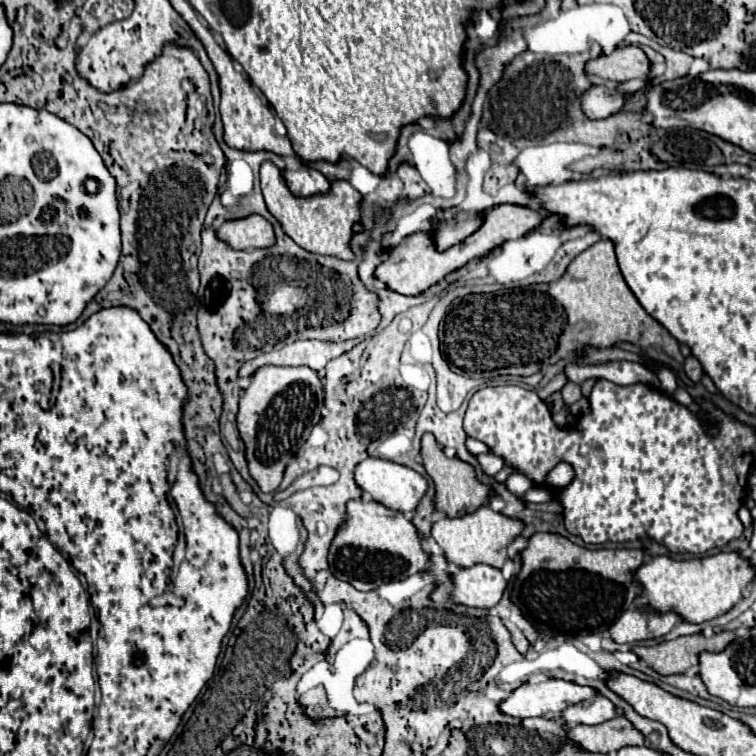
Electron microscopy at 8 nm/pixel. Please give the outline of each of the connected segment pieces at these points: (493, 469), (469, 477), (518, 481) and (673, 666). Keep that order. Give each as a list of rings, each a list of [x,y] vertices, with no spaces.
[[[490,453],[476,455],[476,461],[478,461],[484,475],[496,475],[504,467],[504,461],[500,457],[496,457],[496,455],[490,455]]]
[[[432,433],[422,435],[420,455],[422,455],[422,465],[424,465],[426,473],[432,477],[434,487],[436,487],[434,509],[438,513],[444,513],[446,517],[462,517],[462,515],[482,507],[486,503],[486,499],[490,497],[490,487],[476,481],[474,469],[468,463],[464,463],[464,461],[460,461],[456,457],[446,457],[442,453],[442,449],[438,447],[438,443],[436,443]]]
[[[512,474],[506,480],[507,488],[514,494],[520,496],[526,491],[533,488],[533,483],[527,477],[518,477],[516,474]]]
[[[724,631],[710,639],[704,639],[698,633],[698,635],[678,637],[674,641],[662,641],[654,647],[634,645],[632,651],[660,675],[692,673],[692,667],[698,665],[698,653],[722,651],[732,639],[734,639],[732,631]]]

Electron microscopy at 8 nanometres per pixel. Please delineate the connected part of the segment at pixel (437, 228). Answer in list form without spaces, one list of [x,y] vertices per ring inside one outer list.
[[[460,211],[452,219],[434,219],[430,225],[434,247],[438,251],[446,251],[462,243],[474,231],[478,231],[482,223],[484,223],[484,217],[480,211]]]

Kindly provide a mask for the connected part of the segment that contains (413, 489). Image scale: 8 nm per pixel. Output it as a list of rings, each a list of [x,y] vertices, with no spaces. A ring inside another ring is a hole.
[[[368,457],[368,459],[360,461],[354,469],[354,481],[362,491],[372,495],[372,499],[376,503],[380,503],[388,509],[402,511],[402,513],[412,513],[426,491],[426,479],[422,475],[418,475],[416,471],[412,471],[404,465],[398,465],[394,461],[384,461],[378,457]]]

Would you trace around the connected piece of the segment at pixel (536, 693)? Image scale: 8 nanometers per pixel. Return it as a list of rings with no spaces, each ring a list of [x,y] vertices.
[[[548,679],[542,683],[524,683],[508,699],[500,703],[500,713],[510,717],[548,717],[558,719],[558,715],[574,703],[588,699],[596,691],[562,679]]]

